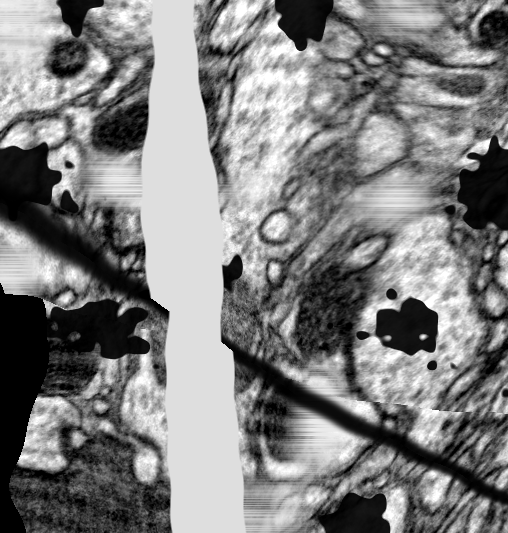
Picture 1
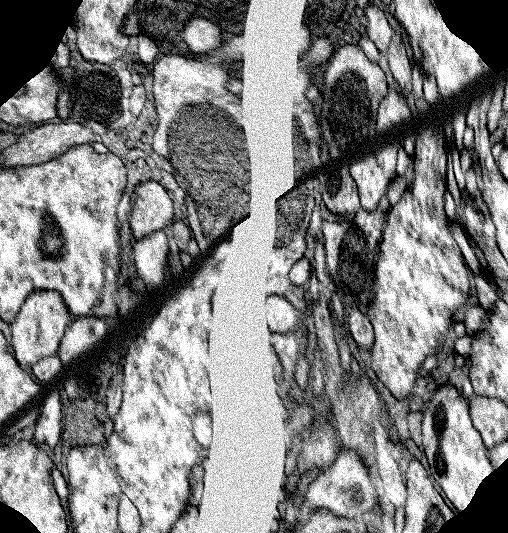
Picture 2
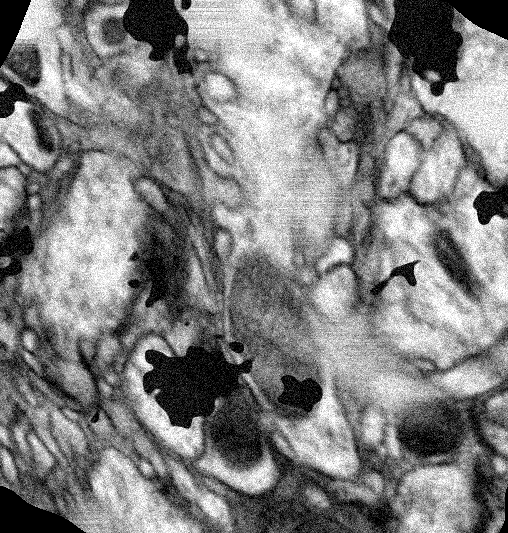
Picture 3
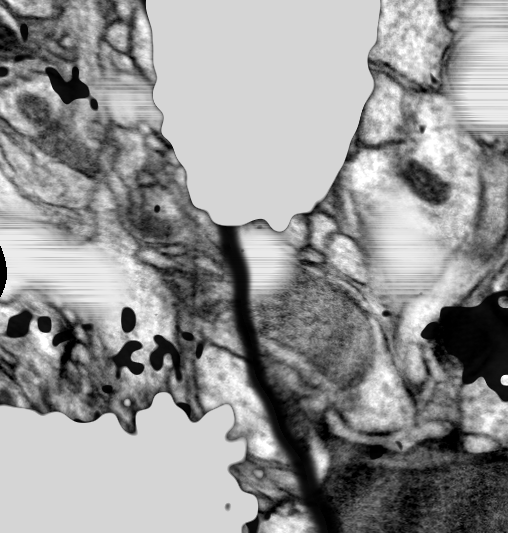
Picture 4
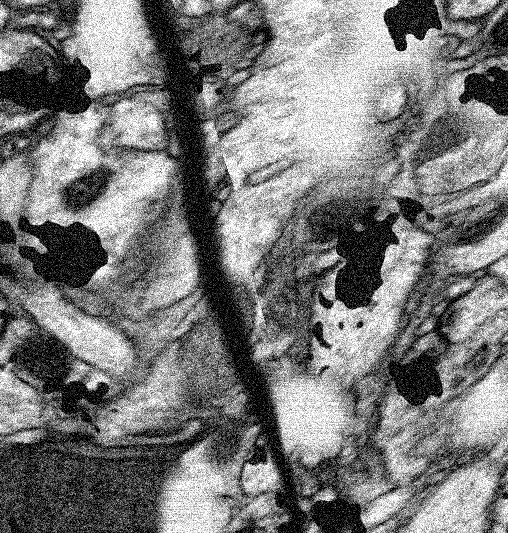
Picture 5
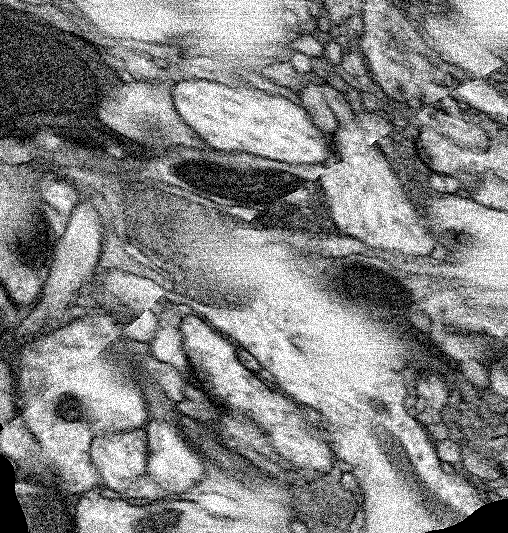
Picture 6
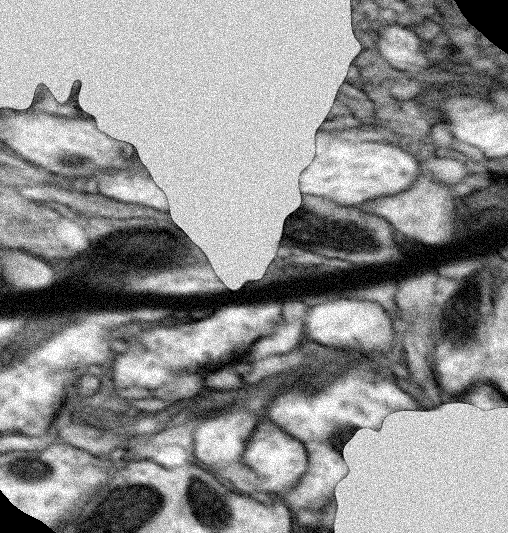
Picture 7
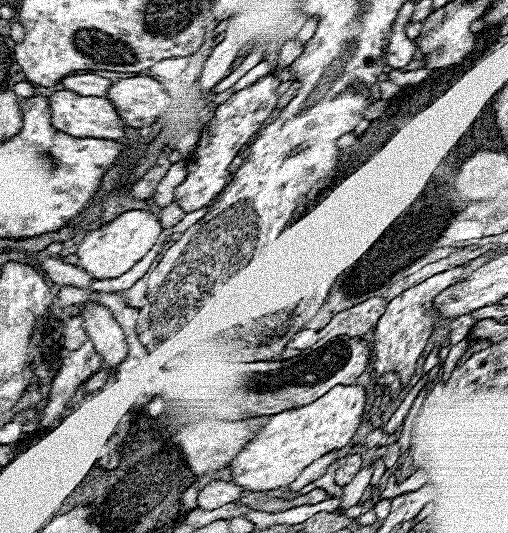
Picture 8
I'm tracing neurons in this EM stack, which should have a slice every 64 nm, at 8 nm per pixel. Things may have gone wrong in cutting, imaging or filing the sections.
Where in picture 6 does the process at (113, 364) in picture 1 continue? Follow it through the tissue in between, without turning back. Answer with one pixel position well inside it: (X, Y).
(63, 195)

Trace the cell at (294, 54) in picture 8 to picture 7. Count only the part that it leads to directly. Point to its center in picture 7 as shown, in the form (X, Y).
(88, 384)

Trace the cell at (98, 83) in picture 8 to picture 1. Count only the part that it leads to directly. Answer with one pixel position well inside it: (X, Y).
(51, 132)

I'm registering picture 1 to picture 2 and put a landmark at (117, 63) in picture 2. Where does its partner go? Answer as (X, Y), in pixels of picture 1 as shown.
(77, 402)

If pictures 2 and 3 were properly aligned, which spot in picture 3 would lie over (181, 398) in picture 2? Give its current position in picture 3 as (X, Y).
(254, 112)

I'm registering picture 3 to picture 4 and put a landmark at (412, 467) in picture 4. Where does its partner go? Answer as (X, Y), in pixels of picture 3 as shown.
(340, 519)

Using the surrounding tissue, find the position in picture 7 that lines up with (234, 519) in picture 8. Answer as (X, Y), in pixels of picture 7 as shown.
(443, 141)

